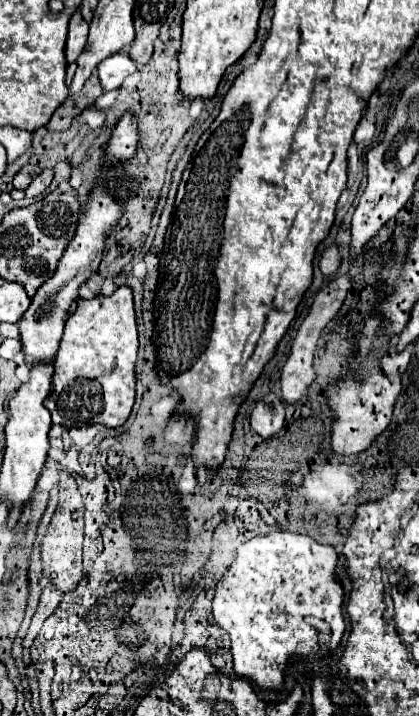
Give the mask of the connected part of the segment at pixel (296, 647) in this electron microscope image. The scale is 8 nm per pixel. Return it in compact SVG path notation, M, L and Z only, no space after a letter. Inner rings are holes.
M269 532L251 538L237 548L235 562L225 570L217 582L213 596L213 618L231 636L233 668L237 676L251 678L261 688L281 690L283 670L289 656L324 657L341 650L345 622L341 614L343 588L335 582L333 570L337 566L337 552L331 546L317 544L313 538L293 532ZM321 628L327 628L325 641L319 638Z

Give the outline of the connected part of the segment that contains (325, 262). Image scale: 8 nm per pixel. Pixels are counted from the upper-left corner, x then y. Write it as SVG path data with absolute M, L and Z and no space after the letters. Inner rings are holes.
M333 244L333 246L325 248L325 252L323 252L321 258L319 258L319 270L321 270L325 276L329 276L329 274L333 274L333 272L339 268L339 264L341 264L341 256L339 256L337 246Z

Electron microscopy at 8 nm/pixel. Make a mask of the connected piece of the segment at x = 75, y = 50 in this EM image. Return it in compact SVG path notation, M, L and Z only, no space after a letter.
M77 10L69 22L69 36L67 36L67 46L65 46L67 64L73 64L77 60L77 56L81 54L81 50L87 42L87 32L89 32L89 26L81 18L81 12Z

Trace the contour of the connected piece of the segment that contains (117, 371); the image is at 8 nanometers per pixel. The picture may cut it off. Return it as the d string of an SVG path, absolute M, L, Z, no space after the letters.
M119 286L111 296L79 300L77 310L65 322L61 346L55 356L53 390L45 400L53 424L67 428L89 424L103 424L107 428L123 426L135 402L137 346L131 288Z

